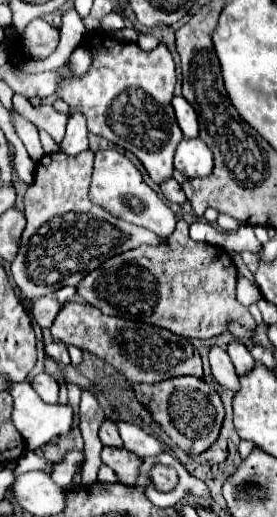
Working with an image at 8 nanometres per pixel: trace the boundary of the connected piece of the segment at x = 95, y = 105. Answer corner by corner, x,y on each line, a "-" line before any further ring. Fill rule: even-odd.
106,33
88,35
84,45
96,45
96,65
84,81
68,81
56,93
70,105
70,113
84,113
88,119
88,131
102,135
118,147
132,151
156,185
172,179
174,175
174,151
182,141
180,127
176,123
170,101
174,97
176,67
166,45
158,45
154,51
142,51
136,43
122,43

